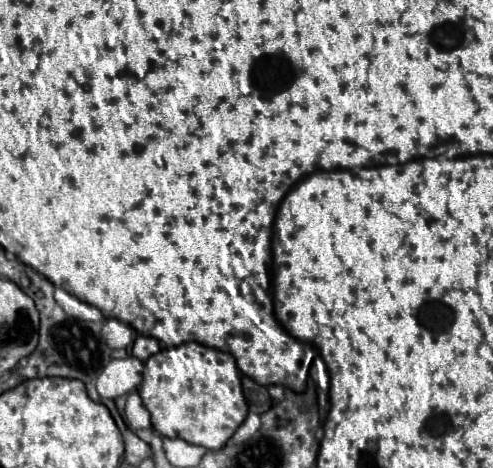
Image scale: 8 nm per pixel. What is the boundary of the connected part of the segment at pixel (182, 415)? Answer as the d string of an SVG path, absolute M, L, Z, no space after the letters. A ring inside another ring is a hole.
M195 341L161 349L157 355L151 355L145 361L139 395L157 433L169 439L183 439L205 449L225 447L247 417L239 369L231 353L223 353Z

